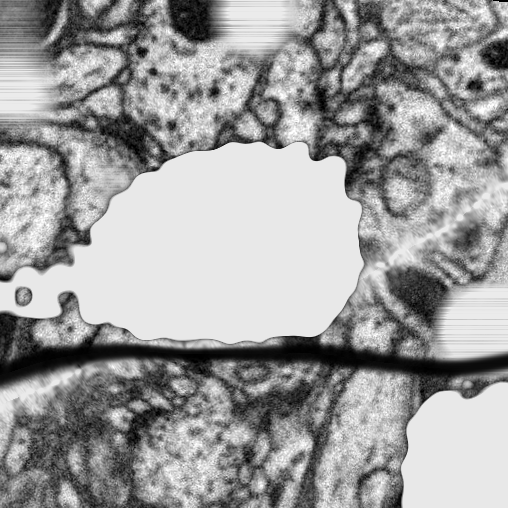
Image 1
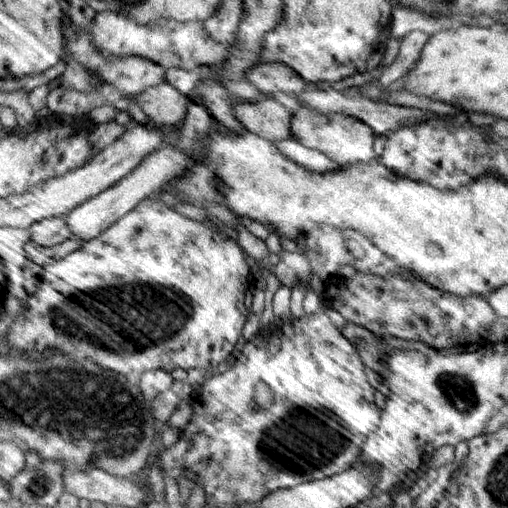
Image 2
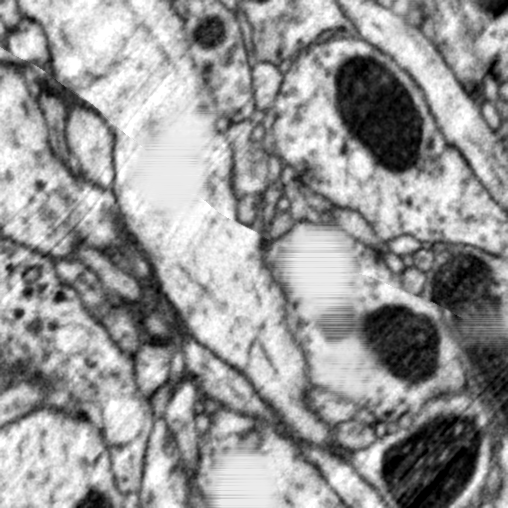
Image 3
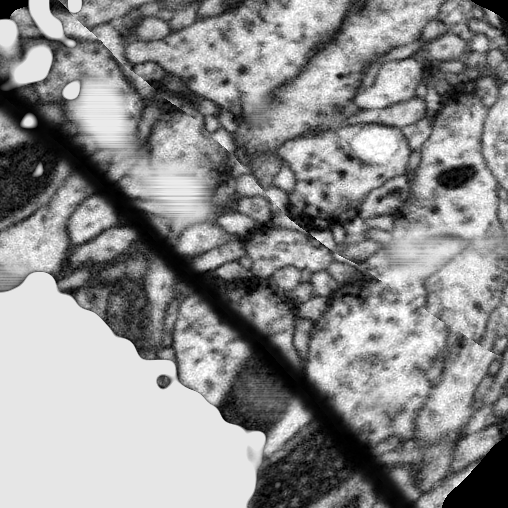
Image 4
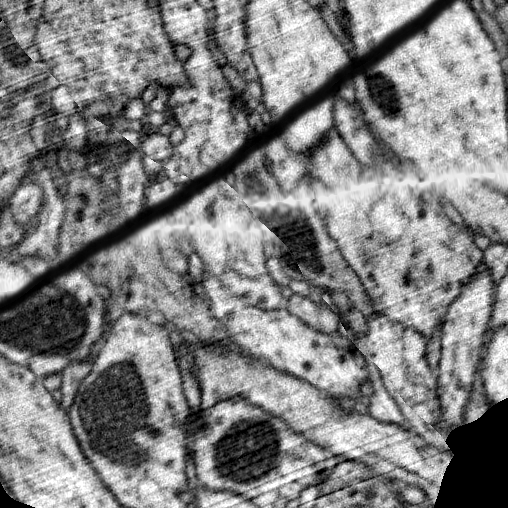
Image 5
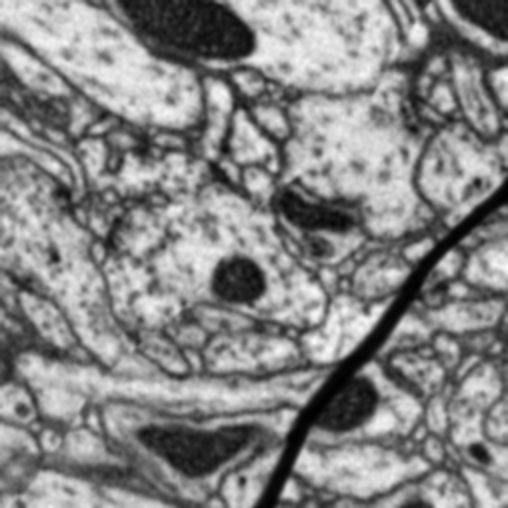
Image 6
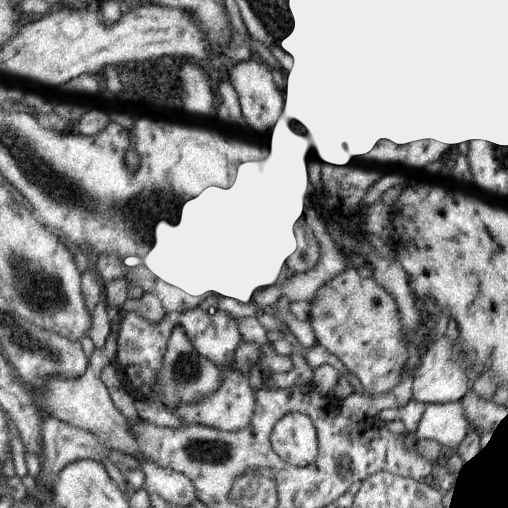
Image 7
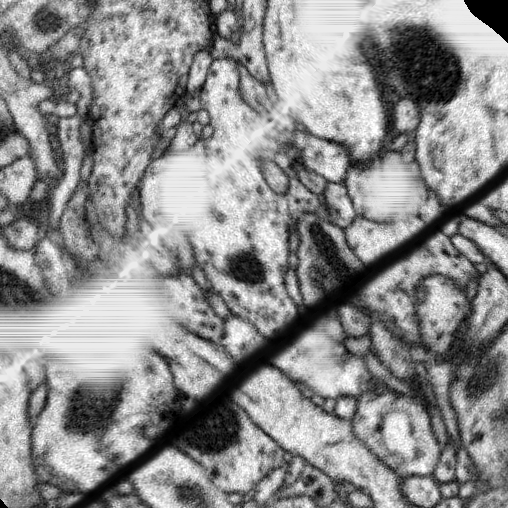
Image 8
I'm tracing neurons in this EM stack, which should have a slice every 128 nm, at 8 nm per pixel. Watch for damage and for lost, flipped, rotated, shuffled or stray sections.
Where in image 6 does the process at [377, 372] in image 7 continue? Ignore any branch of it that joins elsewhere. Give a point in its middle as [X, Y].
[381, 275]

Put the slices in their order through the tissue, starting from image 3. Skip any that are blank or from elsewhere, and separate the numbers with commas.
3, 2, 4, 7, 1, 6, 8, 5

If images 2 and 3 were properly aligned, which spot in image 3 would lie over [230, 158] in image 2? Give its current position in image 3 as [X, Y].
[216, 313]

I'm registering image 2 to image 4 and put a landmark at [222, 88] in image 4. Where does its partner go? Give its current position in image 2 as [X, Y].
[396, 150]

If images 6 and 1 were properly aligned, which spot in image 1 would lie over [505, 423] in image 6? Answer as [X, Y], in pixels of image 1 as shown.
[469, 32]

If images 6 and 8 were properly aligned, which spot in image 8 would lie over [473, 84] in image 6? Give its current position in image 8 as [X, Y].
[507, 252]

